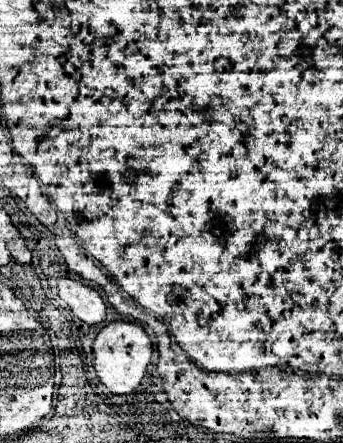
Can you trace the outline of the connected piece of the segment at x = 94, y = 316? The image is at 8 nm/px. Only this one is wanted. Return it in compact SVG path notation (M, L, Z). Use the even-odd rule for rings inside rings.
M58 278L54 282L58 286L58 296L72 310L72 316L80 318L86 324L104 322L106 304L102 302L100 294L94 288L84 286L80 280L72 280L72 278Z

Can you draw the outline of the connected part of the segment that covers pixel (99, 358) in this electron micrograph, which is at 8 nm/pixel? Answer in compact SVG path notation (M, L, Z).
M112 322L106 324L94 338L94 372L98 372L98 380L114 392L114 396L126 396L136 392L142 378L146 376L148 364L152 356L152 342L146 330L140 324L132 322Z

